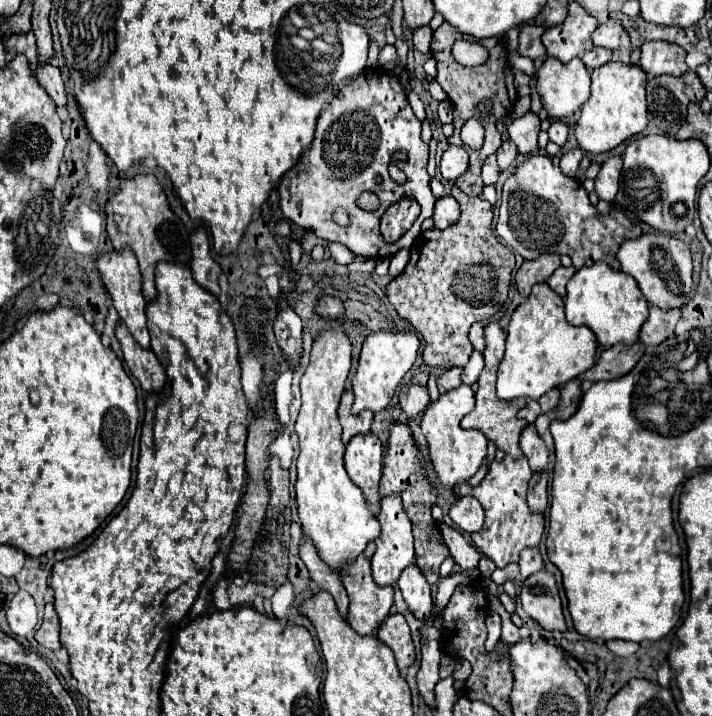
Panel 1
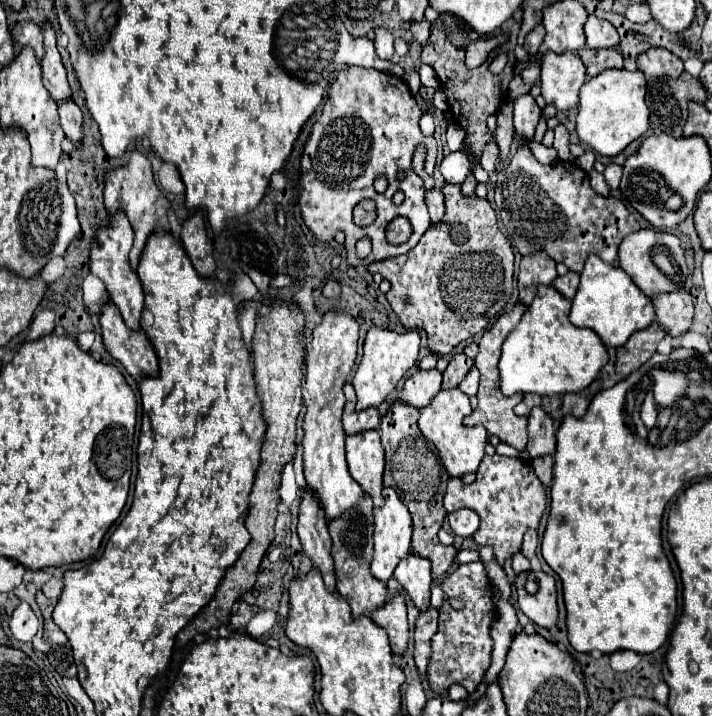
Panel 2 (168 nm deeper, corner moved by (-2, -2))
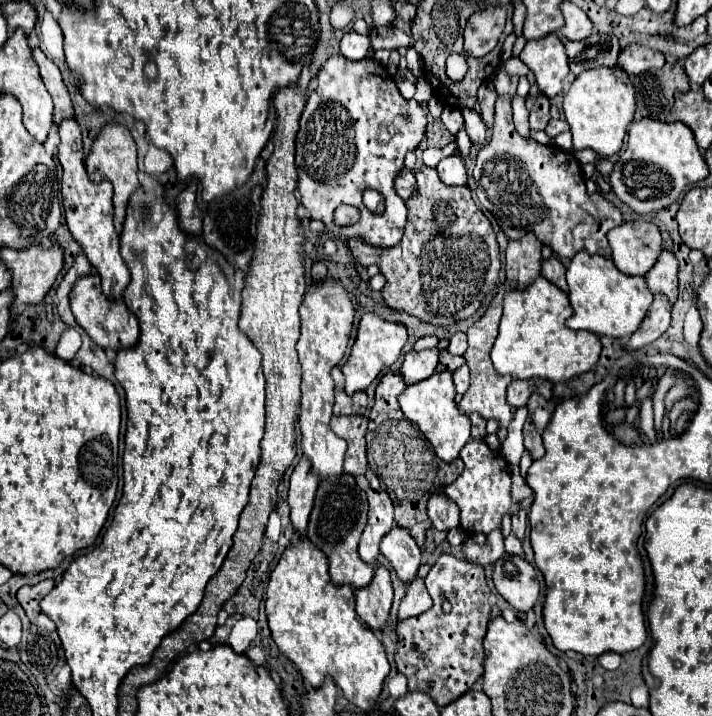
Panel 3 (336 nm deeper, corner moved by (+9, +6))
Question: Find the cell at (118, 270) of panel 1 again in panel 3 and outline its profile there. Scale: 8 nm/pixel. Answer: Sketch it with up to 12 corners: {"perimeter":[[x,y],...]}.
{"perimeter":[[74,118],[60,124],[62,198],[74,240],[108,298],[130,272],[112,224],[112,184],[90,182]]}

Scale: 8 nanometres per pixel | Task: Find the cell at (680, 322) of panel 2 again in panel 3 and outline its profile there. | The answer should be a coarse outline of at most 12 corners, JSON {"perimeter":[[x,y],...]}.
{"perimeter":[[668,248],[644,278],[652,294],[678,298],[678,260]]}

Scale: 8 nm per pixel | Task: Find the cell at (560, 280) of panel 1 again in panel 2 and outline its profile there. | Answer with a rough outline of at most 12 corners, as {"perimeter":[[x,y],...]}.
{"perimeter":[[571,272],[557,276],[557,288],[569,300],[579,286],[579,274]]}

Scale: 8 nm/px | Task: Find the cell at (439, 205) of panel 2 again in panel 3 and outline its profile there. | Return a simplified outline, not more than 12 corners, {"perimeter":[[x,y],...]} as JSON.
{"perimeter":[[402,168],[396,174],[394,190],[408,200],[416,190],[414,172]]}

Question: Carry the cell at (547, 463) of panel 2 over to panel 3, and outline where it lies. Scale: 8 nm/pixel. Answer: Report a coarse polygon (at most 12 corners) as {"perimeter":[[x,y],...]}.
{"perimeter":[[526,418],[524,446],[534,460],[544,454],[542,436]]}

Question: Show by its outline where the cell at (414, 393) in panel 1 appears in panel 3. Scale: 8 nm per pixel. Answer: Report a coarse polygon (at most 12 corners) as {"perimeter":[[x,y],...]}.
{"perimeter":[[438,348],[410,350],[404,356],[406,384],[434,374]]}

